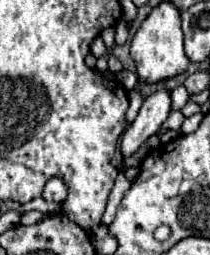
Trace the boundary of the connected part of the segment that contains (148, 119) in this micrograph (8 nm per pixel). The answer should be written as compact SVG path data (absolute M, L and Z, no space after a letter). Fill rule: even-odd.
M157 91L145 99L137 119L127 127L121 139L121 155L131 157L159 127L165 123L171 111L169 91Z

